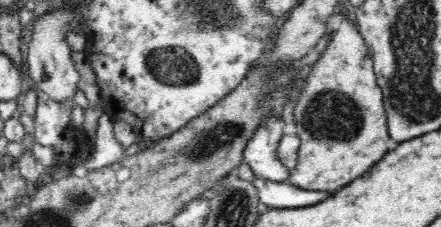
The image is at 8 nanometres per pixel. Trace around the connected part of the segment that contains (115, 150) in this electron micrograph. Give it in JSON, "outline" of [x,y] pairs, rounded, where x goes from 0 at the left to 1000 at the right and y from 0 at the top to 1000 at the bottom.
{"outline":[[[238,493],[222,533],[211,665],[184,736],[188,749],[229,744],[268,714],[281,687],[288,643],[263,612],[256,551],[259,529]]]}

